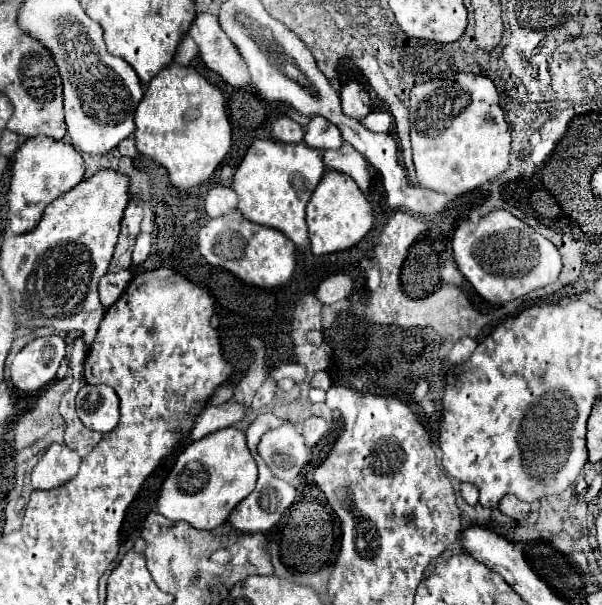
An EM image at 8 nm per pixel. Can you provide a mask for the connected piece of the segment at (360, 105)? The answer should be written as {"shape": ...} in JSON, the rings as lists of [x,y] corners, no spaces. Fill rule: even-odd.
{"shape":[[[355,78],[341,84],[341,104],[343,104],[343,112],[351,118],[357,118],[357,120],[365,118],[373,106],[369,92]]]}

